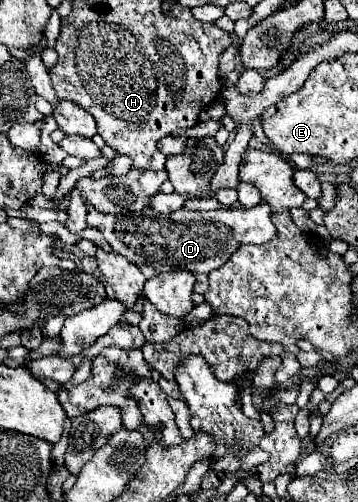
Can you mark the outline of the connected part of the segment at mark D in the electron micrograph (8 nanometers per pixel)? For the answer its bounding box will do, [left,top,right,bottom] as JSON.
[87,203,277,273]

